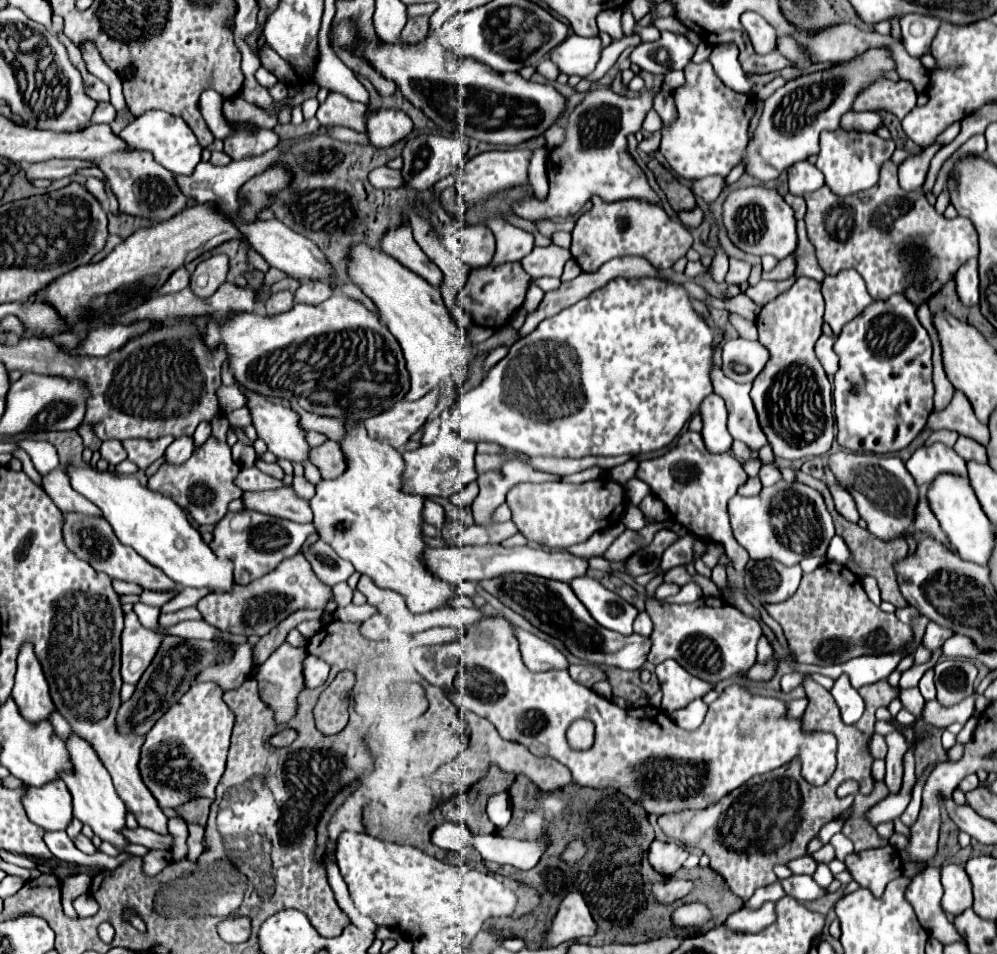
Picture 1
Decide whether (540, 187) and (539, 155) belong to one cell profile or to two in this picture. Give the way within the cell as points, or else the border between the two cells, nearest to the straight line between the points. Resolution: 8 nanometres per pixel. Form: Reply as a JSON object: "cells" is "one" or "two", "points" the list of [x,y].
{"cells":"one","points":[[537,171]]}

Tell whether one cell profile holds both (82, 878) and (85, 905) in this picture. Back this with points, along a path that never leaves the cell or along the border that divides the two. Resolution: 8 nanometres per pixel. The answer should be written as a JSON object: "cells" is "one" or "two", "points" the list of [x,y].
{"cells":"two","points":[[78,917],[78,913],[76,912],[76,909],[73,907],[72,904],[73,899],[75,897],[81,896],[82,894],[90,892]]}

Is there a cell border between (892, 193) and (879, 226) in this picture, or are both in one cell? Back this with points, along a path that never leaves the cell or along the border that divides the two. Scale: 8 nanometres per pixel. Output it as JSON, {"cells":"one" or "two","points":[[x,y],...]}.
{"cells":"one","points":[[883,209]]}

